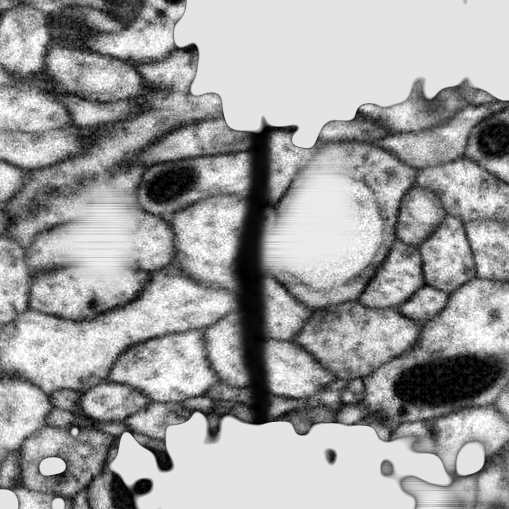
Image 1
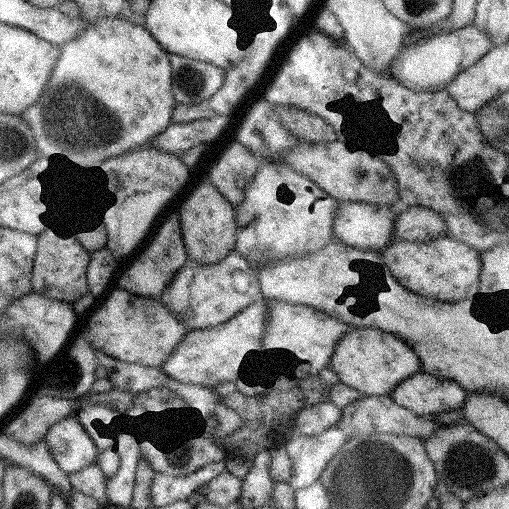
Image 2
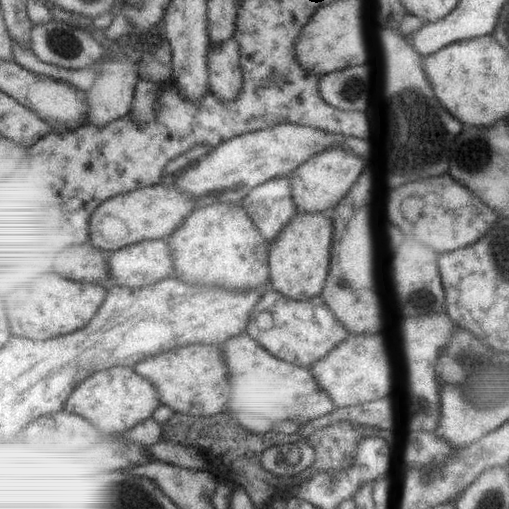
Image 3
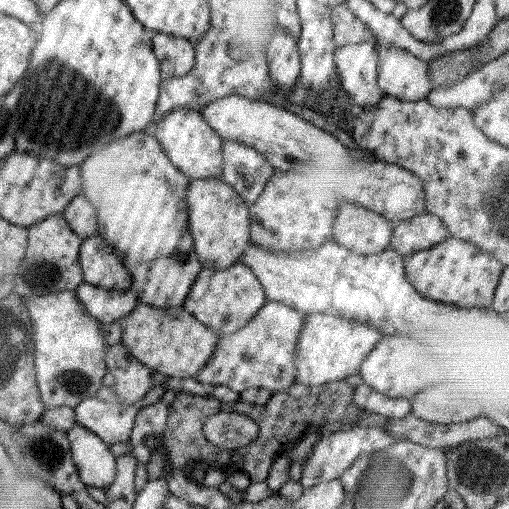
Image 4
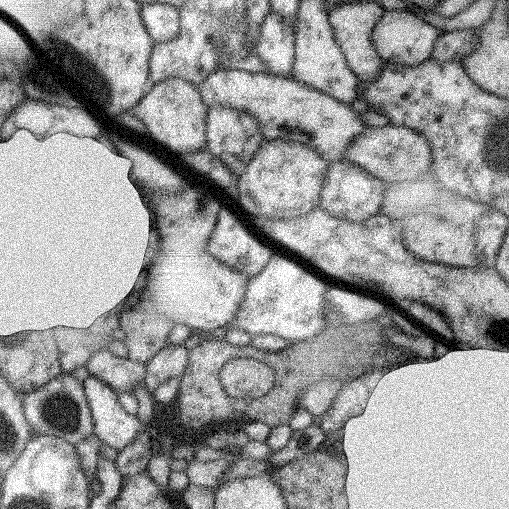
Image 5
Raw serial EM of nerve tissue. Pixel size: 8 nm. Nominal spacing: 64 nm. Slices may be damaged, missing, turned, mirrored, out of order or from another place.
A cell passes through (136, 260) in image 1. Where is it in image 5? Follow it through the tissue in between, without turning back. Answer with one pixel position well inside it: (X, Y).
(349, 194)

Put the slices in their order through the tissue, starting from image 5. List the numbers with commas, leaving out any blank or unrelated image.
5, 4, 3, 2, 1

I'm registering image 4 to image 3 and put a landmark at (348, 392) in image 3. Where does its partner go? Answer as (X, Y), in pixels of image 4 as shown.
(174, 364)

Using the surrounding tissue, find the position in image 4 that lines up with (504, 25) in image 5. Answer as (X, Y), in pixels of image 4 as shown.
(507, 70)

